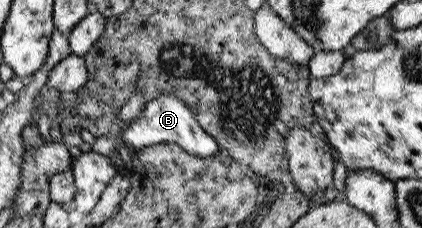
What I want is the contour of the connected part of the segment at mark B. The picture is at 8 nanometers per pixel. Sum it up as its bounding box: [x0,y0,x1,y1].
[120,93,220,159]

